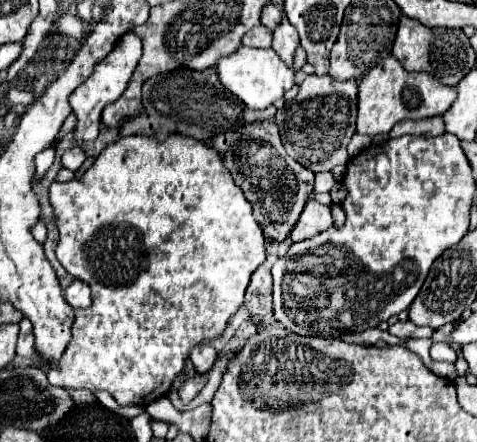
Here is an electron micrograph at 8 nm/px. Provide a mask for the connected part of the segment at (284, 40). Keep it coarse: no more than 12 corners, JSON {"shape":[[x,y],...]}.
{"shape":[[287,22],[273,30],[273,50],[291,66],[299,46],[297,30]]}

